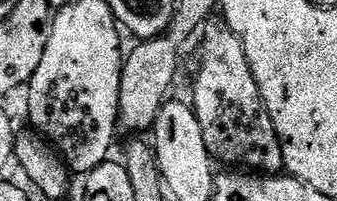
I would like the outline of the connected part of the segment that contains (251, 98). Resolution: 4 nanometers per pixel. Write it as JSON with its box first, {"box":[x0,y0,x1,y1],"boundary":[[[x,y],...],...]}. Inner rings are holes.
{"box":[192,25,285,174],"boundary":[[[225,25],[212,28],[202,43],[202,64],[199,65],[198,76],[194,79],[192,106],[200,121],[201,132],[204,133],[204,143],[217,162],[244,165],[246,167],[243,168],[263,174],[281,174],[285,170],[282,142],[267,111],[266,102],[262,100],[262,94],[256,85],[256,77],[250,68],[244,45]]]}

